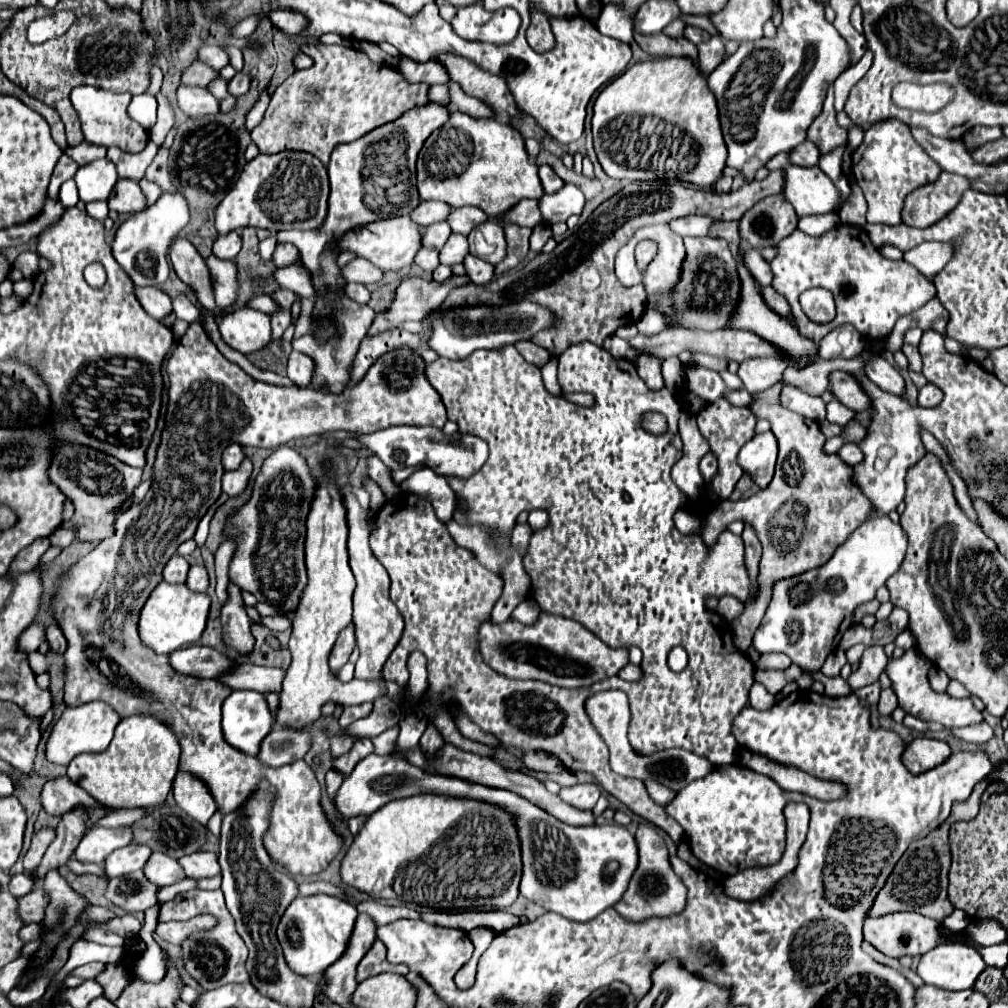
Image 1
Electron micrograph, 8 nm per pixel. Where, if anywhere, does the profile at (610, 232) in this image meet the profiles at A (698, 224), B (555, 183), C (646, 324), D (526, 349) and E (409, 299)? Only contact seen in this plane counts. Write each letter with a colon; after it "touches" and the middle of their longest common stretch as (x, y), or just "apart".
A: touches (693, 214)
B: apart
C: touches (640, 317)
D: touches (542, 348)
E: touches (451, 290)

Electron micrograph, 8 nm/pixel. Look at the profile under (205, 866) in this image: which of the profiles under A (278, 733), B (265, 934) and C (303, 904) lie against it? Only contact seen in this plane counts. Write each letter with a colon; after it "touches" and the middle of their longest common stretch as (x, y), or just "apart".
A: apart
B: touches (219, 864)
C: apart

